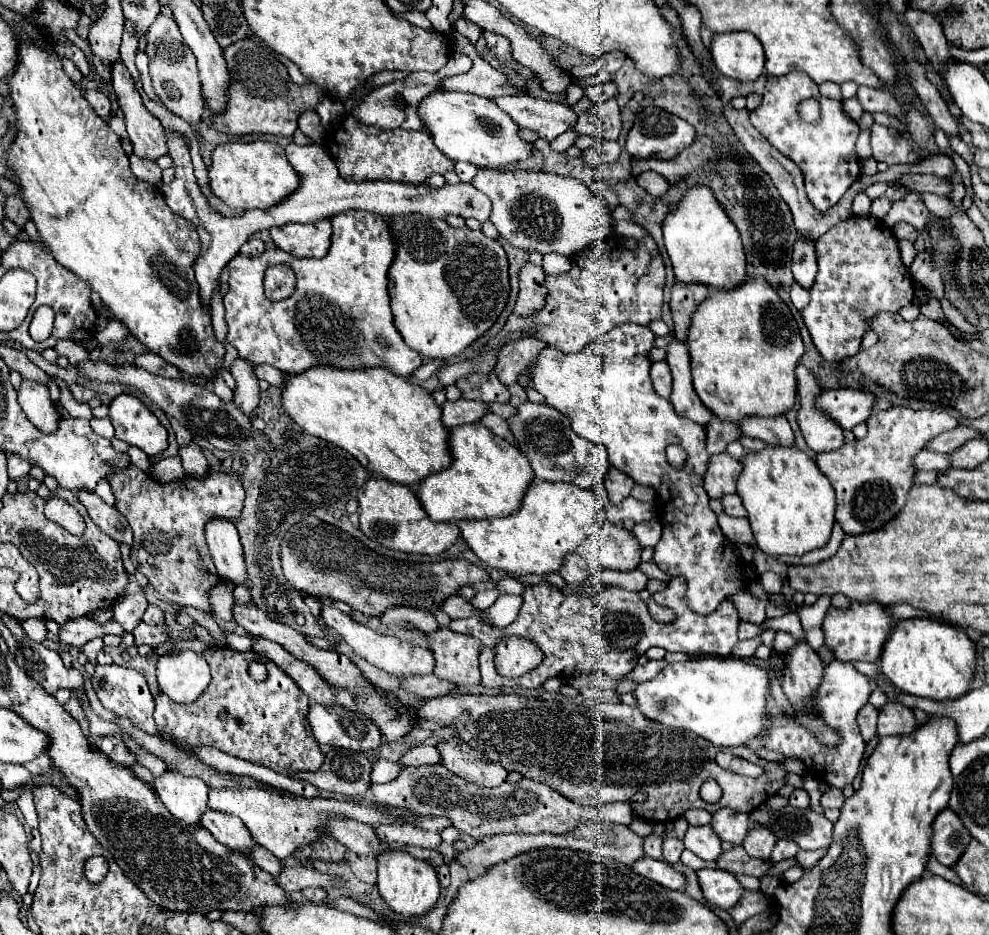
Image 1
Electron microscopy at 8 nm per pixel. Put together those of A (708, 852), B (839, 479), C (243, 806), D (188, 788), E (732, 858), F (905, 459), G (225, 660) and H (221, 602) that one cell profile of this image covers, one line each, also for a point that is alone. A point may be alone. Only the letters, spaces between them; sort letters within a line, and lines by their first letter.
A
B F
C
D
E
G
H

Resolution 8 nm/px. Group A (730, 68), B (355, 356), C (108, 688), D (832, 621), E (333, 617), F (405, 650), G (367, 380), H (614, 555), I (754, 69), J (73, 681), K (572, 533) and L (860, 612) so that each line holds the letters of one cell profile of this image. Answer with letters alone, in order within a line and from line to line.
A I
B
C
D L
E F
G
H
J
K

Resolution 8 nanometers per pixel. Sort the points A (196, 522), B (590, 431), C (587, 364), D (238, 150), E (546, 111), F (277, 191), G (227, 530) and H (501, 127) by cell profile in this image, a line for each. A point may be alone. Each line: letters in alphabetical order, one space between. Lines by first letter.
A
B C
D F
E
G
H

